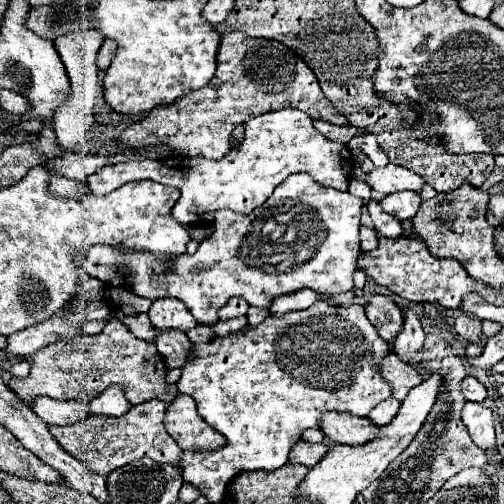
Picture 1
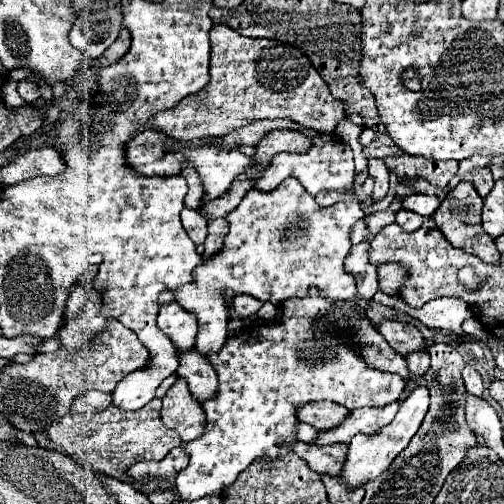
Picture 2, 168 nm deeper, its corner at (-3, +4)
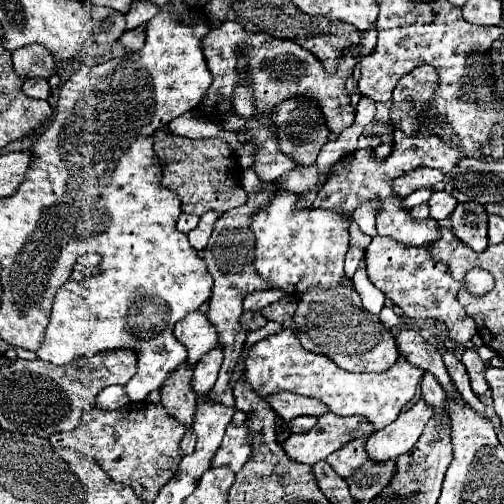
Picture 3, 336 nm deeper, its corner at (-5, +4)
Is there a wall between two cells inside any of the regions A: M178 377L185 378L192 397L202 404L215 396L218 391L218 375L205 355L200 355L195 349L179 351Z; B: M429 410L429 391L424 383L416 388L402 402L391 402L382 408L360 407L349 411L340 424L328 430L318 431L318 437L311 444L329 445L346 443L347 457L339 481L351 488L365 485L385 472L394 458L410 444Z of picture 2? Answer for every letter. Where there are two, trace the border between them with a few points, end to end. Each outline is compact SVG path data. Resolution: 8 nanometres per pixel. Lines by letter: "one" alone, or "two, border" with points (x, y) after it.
A: one
B: two, border (400, 402), (395, 416), (390, 423), (374, 433), (358, 432), (348, 444)

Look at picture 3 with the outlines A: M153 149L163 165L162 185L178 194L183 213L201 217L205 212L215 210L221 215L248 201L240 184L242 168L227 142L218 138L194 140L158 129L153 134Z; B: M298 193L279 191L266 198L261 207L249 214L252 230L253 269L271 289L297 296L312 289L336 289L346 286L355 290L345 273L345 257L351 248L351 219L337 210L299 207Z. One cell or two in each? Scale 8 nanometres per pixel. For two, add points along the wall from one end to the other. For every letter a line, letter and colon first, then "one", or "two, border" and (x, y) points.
A: one
B: one

